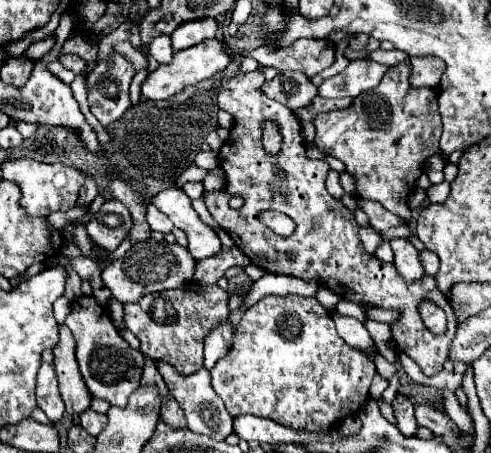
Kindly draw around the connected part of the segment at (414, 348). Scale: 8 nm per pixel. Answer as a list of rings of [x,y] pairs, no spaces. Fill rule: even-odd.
[[[252,71],[252,73],[238,73],[236,77],[232,77],[230,81],[226,81],[220,89],[218,89],[218,105],[220,109],[232,113],[234,117],[234,127],[230,131],[230,137],[224,141],[220,153],[218,153],[218,161],[220,167],[226,173],[226,189],[224,191],[214,191],[214,193],[206,193],[204,201],[206,207],[212,215],[212,219],[226,231],[230,233],[230,237],[234,239],[236,247],[246,253],[246,257],[258,265],[264,271],[270,273],[280,273],[280,275],[290,275],[290,277],[298,277],[304,281],[318,281],[320,285],[328,287],[330,291],[334,291],[338,297],[354,301],[358,305],[374,305],[374,307],[382,307],[382,309],[396,309],[400,311],[400,319],[392,321],[392,337],[398,343],[398,347],[412,357],[418,367],[422,369],[422,373],[426,377],[432,377],[436,373],[442,371],[444,361],[448,359],[448,345],[456,333],[456,315],[454,309],[450,307],[448,299],[436,289],[436,281],[430,275],[424,275],[420,281],[404,281],[404,277],[400,277],[400,273],[396,273],[396,267],[392,263],[382,263],[376,255],[366,253],[358,229],[360,225],[356,223],[354,215],[342,205],[342,201],[334,199],[328,191],[326,191],[326,177],[328,177],[328,163],[326,161],[312,161],[304,155],[306,147],[304,141],[300,137],[300,121],[296,119],[296,115],[286,109],[284,105],[280,105],[278,101],[272,101],[268,97],[264,97],[264,93],[260,93],[260,85],[264,83],[264,75],[260,71]],[[264,121],[274,121],[278,123],[280,131],[282,131],[282,149],[276,155],[270,155],[264,145],[262,145],[262,129],[264,129]],[[274,167],[282,167],[288,177],[280,179],[272,173]],[[240,195],[244,199],[244,205],[240,209],[230,209],[228,201],[230,197]],[[262,209],[280,209],[282,213],[286,213],[290,219],[294,219],[296,223],[296,231],[290,237],[280,237],[274,231],[268,231],[268,227],[264,227],[258,221],[258,213]],[[420,299],[432,299],[436,301],[448,317],[448,329],[442,335],[434,335],[426,329],[426,325],[420,319],[420,313],[416,311],[416,305]]]

